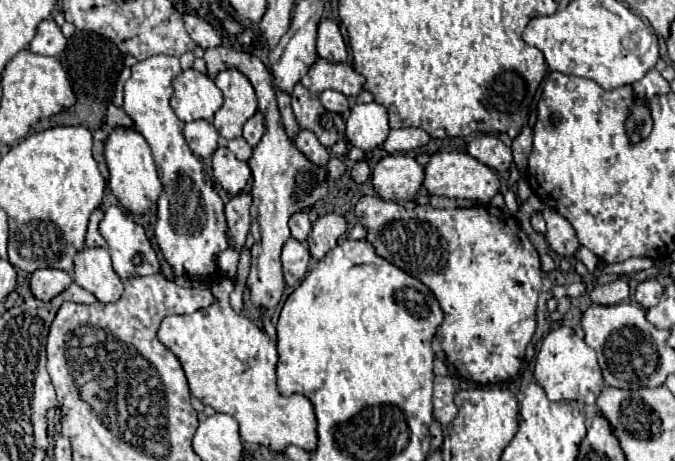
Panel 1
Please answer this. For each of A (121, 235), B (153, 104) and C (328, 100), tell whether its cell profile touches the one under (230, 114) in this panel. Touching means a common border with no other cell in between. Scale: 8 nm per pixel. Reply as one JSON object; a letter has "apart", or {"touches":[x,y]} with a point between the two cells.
{"A":"apart","B":"apart","C":"apart"}

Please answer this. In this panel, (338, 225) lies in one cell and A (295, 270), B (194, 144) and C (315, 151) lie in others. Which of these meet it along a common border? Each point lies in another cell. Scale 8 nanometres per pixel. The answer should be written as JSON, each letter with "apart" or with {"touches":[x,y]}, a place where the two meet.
{"A":{"touches":[309,253]},"B":"apart","C":"apart"}

